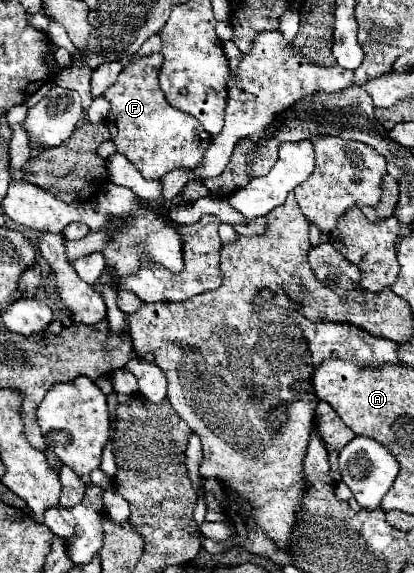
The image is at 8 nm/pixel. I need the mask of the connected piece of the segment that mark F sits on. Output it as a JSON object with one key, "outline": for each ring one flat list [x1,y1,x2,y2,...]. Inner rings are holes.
{"outline":[[161,52,133,58,121,70,117,82,103,92,103,96,109,100,105,126,111,132,111,142,115,144,117,152,129,158,145,180,161,180,161,176,173,168,193,168,195,164,201,164,203,154,211,144,211,136,197,118,173,108,165,100,165,94,159,86,161,64]]}

